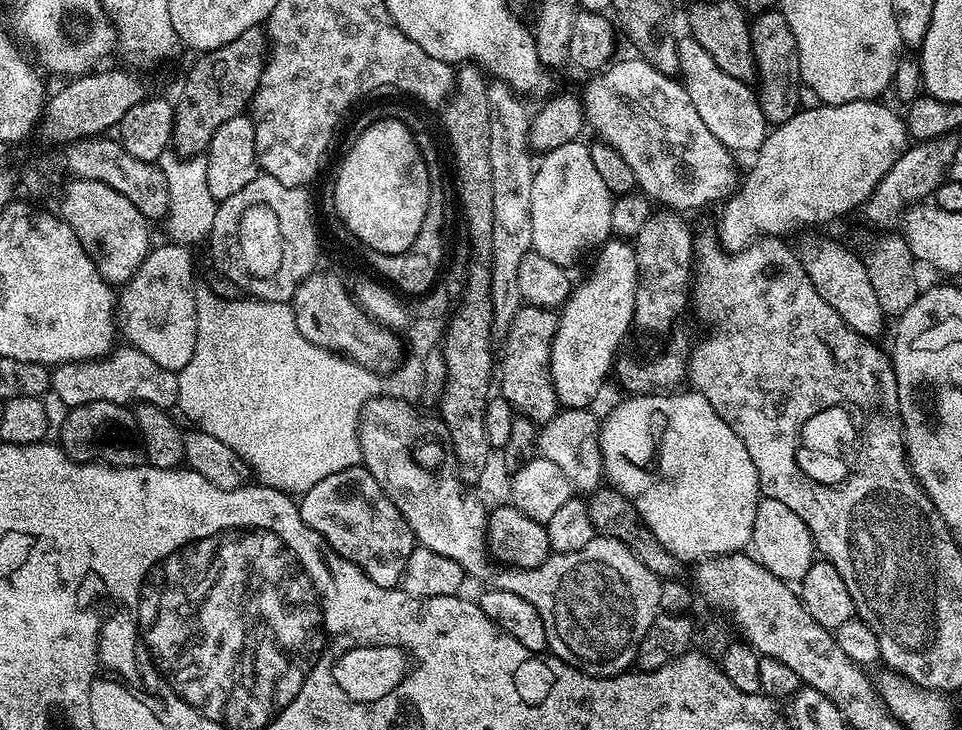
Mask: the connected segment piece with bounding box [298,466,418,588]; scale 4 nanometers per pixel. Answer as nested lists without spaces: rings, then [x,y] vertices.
[[[363,466],[347,468],[338,470],[338,474],[330,474],[330,478],[322,478],[318,486],[310,486],[310,490],[299,497],[298,503],[306,526],[316,531],[341,560],[356,564],[378,586],[394,588],[399,585],[406,570],[406,562],[418,546],[416,535],[410,530],[406,518],[402,518],[398,506],[390,502],[390,498],[374,478],[374,474],[370,474],[367,468]]]

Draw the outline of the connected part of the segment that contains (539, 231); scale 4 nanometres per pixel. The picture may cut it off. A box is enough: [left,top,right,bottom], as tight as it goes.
[530,140,614,266]

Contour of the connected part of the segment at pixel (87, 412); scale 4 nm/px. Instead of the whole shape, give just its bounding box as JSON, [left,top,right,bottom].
[58,402,145,468]

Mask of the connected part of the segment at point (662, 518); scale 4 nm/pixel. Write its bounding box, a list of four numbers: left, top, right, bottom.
[600,390,762,562]

